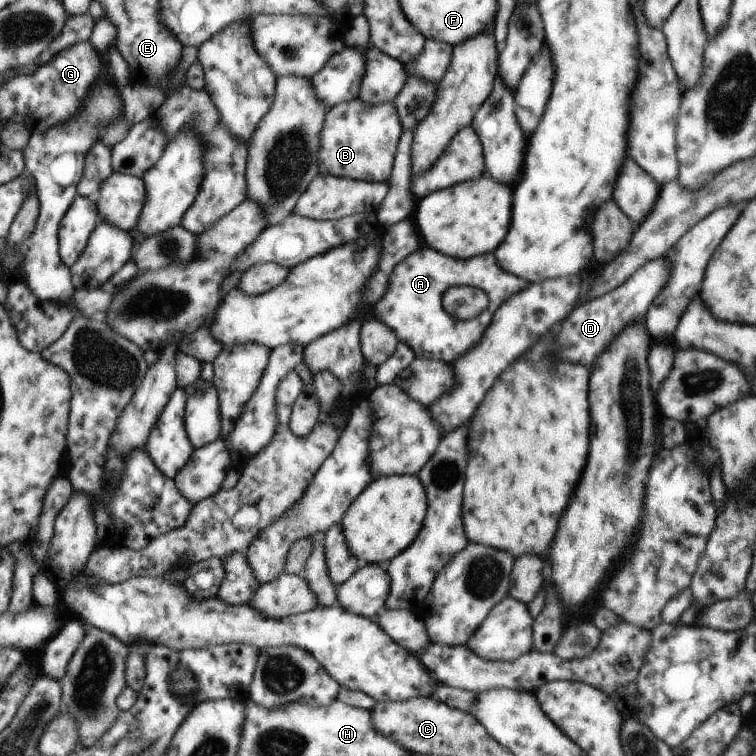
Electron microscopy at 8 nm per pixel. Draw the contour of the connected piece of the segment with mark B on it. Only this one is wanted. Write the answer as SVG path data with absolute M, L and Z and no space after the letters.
M356 97L350 102L334 106L324 116L324 128L319 136L322 143L322 148L317 152L320 174L357 181L389 182L403 131L400 124L393 101L369 105Z

